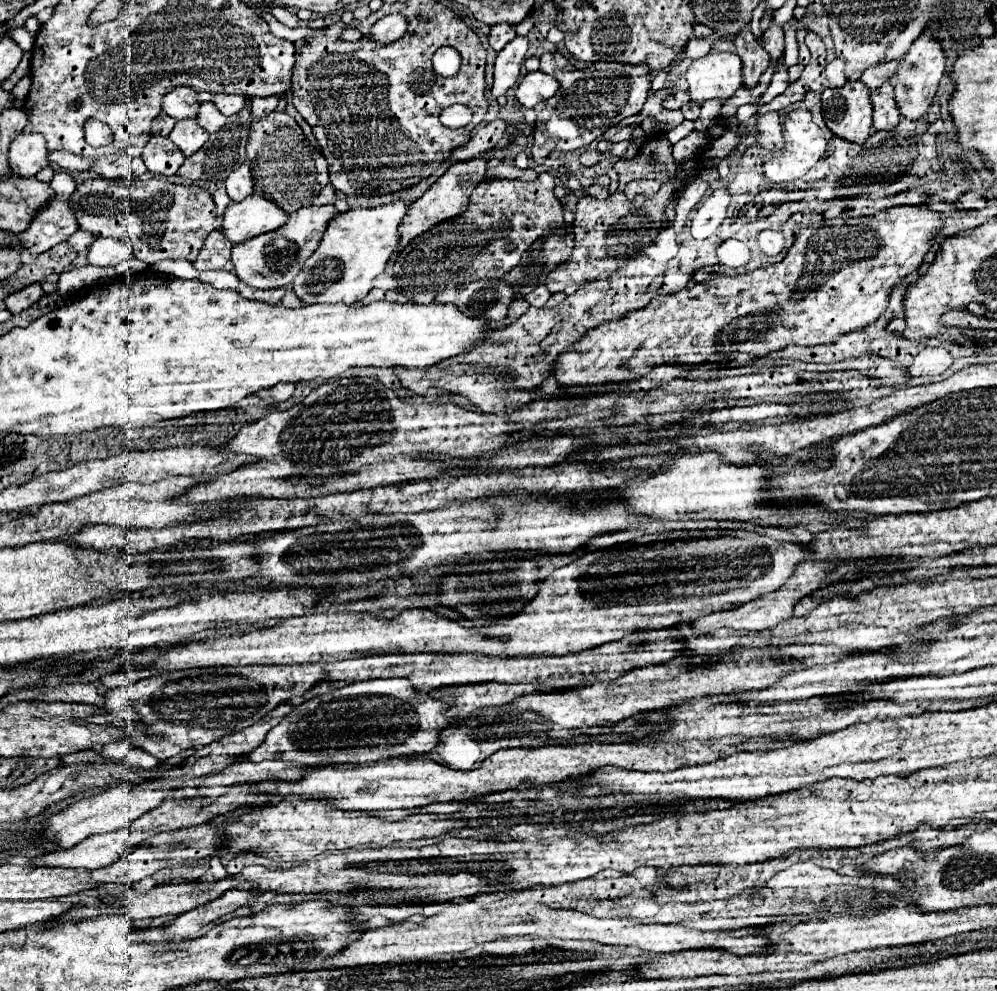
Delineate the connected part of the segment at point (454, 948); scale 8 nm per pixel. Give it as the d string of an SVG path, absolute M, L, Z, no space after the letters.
M460 897L448 903L444 913L438 915L438 927L428 919L424 927L380 927L368 929L362 933L360 941L356 939L350 947L334 953L326 959L326 967L356 967L356 965L372 965L400 959L416 959L416 957L434 957L434 955L452 955L462 953L478 943L494 941L498 937L512 935L540 935L540 937L560 937L560 939L590 939L604 945L632 945L652 953L672 953L684 949L700 949L700 947L720 947L734 955L750 955L760 953L766 947L766 939L758 935L734 935L728 931L696 931L680 925L662 925L652 923L652 927L612 927L612 919L594 919L580 911L568 909L552 909L540 903L524 903L524 905L508 905L500 909L482 909L476 907L476 901Z

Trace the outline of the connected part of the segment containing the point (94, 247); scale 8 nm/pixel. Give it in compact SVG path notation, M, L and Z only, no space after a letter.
M96 239L88 249L86 261L88 265L108 267L108 265L118 265L130 257L132 257L132 249L128 247L128 243L116 239Z

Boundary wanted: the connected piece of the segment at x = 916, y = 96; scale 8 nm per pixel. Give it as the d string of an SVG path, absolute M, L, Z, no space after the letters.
M926 29L912 43L906 57L900 59L900 63L898 63L898 71L896 71L898 79L894 85L894 99L904 117L916 121L928 111L928 107L938 91L938 83L940 83L940 77L944 75L944 69L946 69L946 53L940 45L940 39L936 37L934 29Z

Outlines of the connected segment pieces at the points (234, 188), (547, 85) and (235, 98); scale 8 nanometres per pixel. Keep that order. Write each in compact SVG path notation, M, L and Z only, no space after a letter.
M242 163L238 169L234 169L226 177L226 191L232 201L238 201L238 199L252 195L252 175L250 175L248 163Z
M532 71L526 73L522 83L516 89L516 99L524 107L534 107L540 101L546 101L556 95L560 89L560 81L556 81L552 75L546 75L542 71Z
M214 93L212 103L218 107L222 115L234 115L244 107L244 95L230 95L230 93Z

